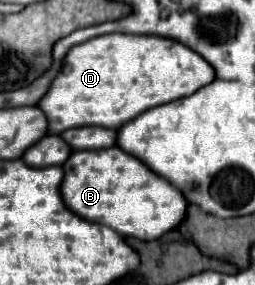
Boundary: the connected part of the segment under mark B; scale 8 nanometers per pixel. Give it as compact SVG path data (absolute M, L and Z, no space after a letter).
M119 147L73 151L61 167L65 173L61 181L63 203L69 211L89 223L105 225L119 235L139 241L153 241L177 227L185 217L187 201L183 201L181 193Z

